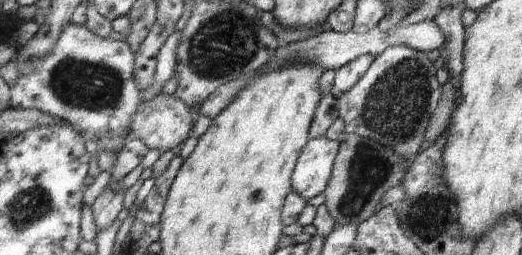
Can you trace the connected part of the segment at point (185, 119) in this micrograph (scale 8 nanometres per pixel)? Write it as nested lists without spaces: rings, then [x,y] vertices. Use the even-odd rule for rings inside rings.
[[[161,93],[153,101],[141,103],[141,109],[133,119],[129,135],[137,137],[139,141],[145,141],[149,149],[159,149],[161,153],[165,153],[165,151],[177,153],[183,147],[185,139],[191,137],[191,133],[193,133],[191,129],[193,129],[195,121],[197,121],[197,111],[195,109],[191,109],[185,101],[181,101],[175,95],[171,97],[167,93]]]

